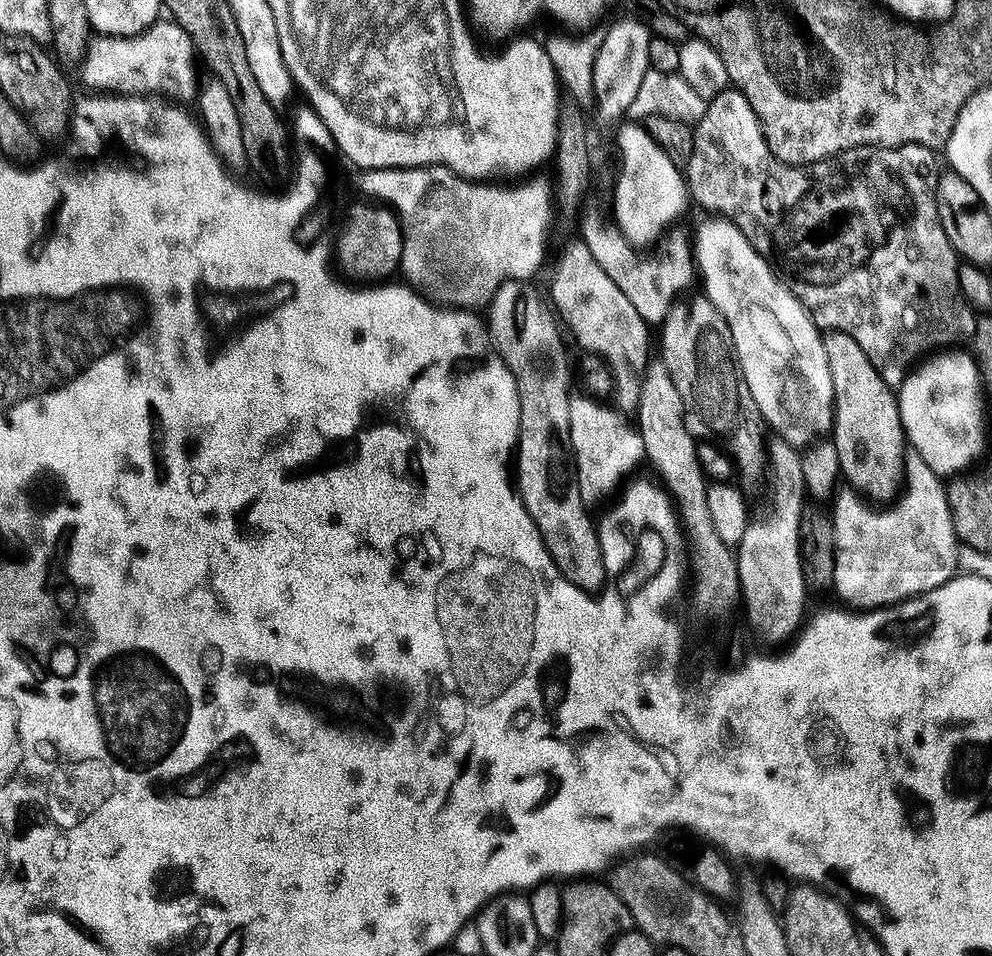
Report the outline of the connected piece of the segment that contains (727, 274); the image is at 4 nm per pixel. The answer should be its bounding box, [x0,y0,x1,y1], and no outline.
[694,214,834,446]

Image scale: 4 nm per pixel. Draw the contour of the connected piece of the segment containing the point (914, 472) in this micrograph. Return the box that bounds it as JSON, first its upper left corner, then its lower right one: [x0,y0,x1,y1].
[830,455,961,609]

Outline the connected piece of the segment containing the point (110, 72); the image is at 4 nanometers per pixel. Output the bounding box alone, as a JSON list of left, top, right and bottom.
[78,18,198,102]

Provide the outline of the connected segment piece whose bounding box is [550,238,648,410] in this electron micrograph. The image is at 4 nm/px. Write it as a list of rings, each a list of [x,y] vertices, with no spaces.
[[[573,238],[556,260],[556,269],[552,272],[550,304],[566,328],[568,323],[573,338],[581,344],[584,352],[593,352],[611,364],[612,377],[616,383],[615,407],[620,410],[635,409],[640,397],[641,378],[638,368],[636,372],[636,364],[643,365],[644,355],[648,352],[648,340],[644,337],[646,325],[638,310],[634,310],[630,298],[626,298],[626,294],[622,294],[622,290],[610,282],[606,270],[594,262],[594,254],[590,254],[579,238]]]

